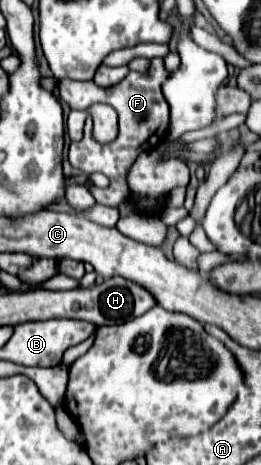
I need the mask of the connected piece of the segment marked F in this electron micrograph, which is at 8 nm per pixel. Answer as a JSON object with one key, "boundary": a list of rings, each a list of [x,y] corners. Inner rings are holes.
{"boundary":[[[153,59],[149,73],[141,75],[137,71],[131,71],[123,81],[111,87],[99,87],[95,81],[73,81],[73,79],[61,79],[59,81],[59,95],[61,99],[71,107],[71,109],[87,109],[93,103],[107,103],[111,105],[117,115],[119,115],[119,133],[111,143],[97,143],[93,137],[93,121],[87,117],[85,121],[85,135],[79,143],[71,143],[71,153],[69,161],[73,167],[85,171],[85,173],[103,173],[109,177],[111,185],[107,189],[97,189],[95,185],[87,183],[91,189],[93,197],[101,205],[117,207],[123,199],[129,195],[127,187],[127,173],[129,167],[135,163],[137,155],[147,149],[155,149],[161,141],[161,137],[167,137],[167,127],[169,127],[169,103],[165,101],[161,93],[161,85],[169,79],[169,71],[165,69],[163,59]],[[151,137],[153,137],[153,147],[151,147]]]}

